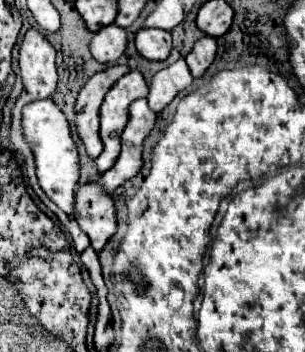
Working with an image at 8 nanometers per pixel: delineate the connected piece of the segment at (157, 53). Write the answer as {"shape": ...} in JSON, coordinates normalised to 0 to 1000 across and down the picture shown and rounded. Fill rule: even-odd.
{"shape":[[[462,82],[443,105],[462,162],[489,173],[534,173],[561,151],[561,94],[534,82]]]}

